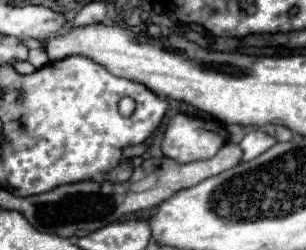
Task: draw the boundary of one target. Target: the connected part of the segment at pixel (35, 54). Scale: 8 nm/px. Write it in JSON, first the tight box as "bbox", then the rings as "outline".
{"bbox":[28,47,49,69],"outline":[[[33,47],[29,51],[28,61],[36,68],[39,69],[49,61],[49,57],[45,55],[45,51],[43,51],[43,47]]]}

